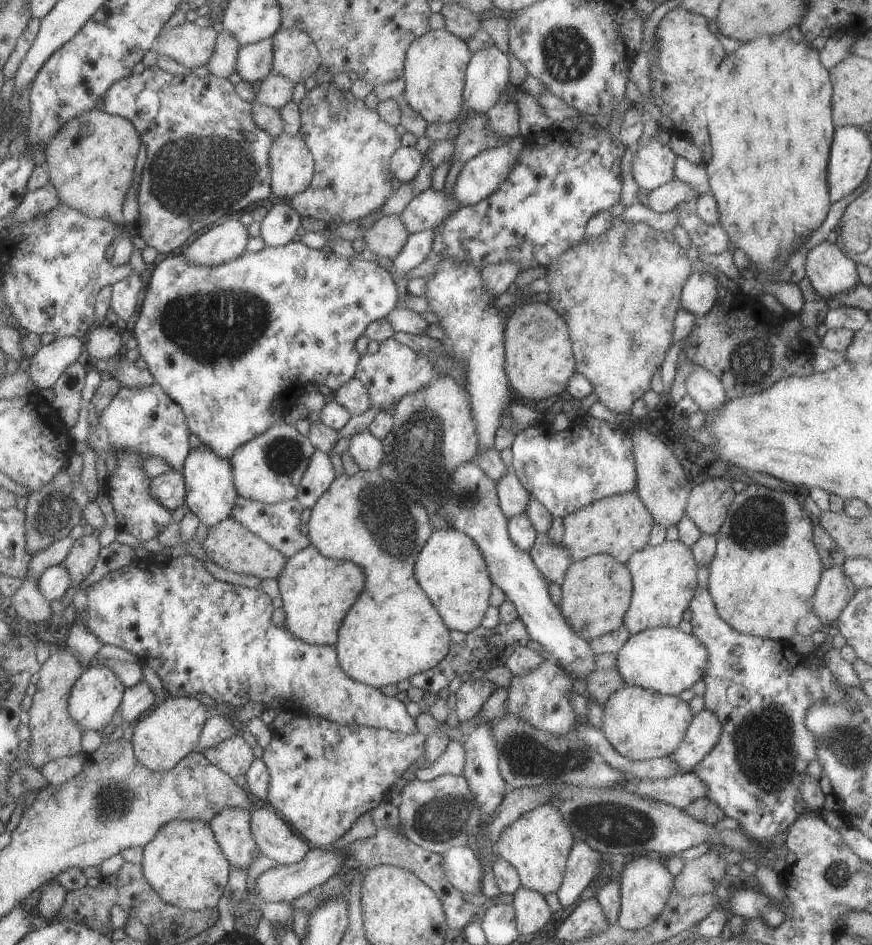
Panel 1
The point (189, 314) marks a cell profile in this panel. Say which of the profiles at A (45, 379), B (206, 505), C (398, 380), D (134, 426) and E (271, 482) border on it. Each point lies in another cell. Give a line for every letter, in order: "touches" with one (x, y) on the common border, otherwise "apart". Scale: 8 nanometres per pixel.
A: apart
B: touches (213, 451)
C: touches (356, 365)
D: touches (174, 403)
E: touches (252, 437)

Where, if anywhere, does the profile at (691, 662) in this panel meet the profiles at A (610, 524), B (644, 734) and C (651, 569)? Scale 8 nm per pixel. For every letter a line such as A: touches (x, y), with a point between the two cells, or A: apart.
A: apart
B: touches (650, 690)
C: touches (652, 627)

